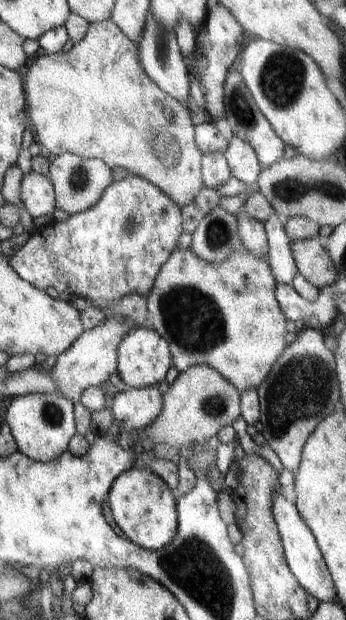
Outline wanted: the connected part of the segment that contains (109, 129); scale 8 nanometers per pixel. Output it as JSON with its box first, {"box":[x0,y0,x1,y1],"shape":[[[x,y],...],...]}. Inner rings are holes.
{"box":[23,18,206,208],"shape":[[[111,18],[91,23],[87,36],[68,52],[59,54],[38,53],[23,73],[24,90],[29,108],[29,120],[41,143],[56,157],[66,152],[87,158],[100,158],[111,168],[122,166],[131,175],[141,175],[158,186],[181,208],[189,207],[206,187],[202,173],[202,150],[196,140],[196,126],[186,105],[166,93],[145,72],[139,58],[138,44],[128,37]],[[171,134],[173,140],[173,178],[171,168],[157,156],[155,140]]]}

